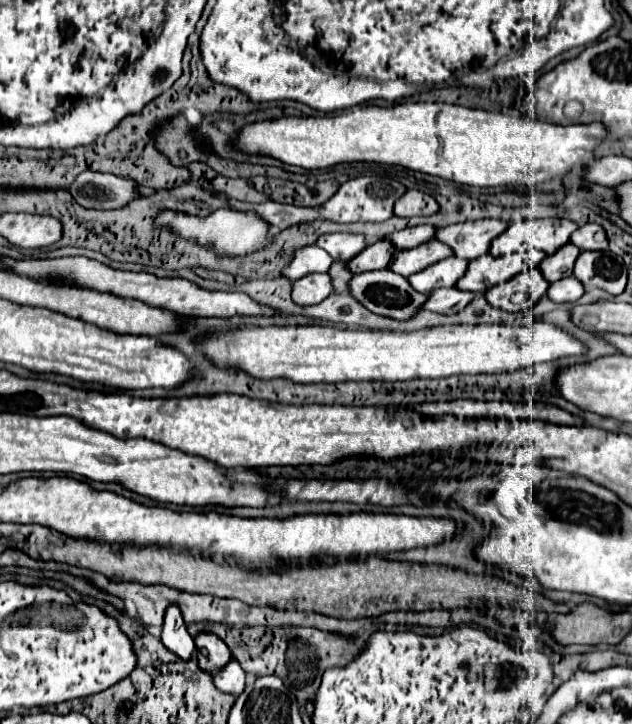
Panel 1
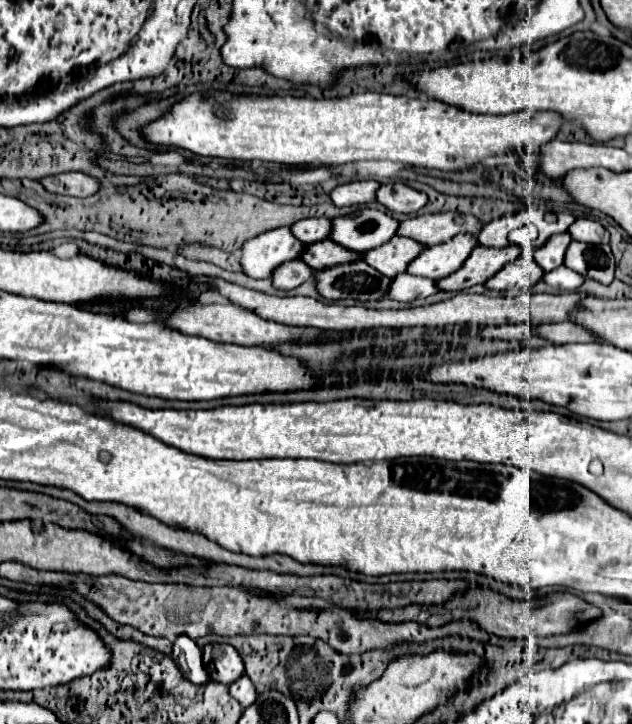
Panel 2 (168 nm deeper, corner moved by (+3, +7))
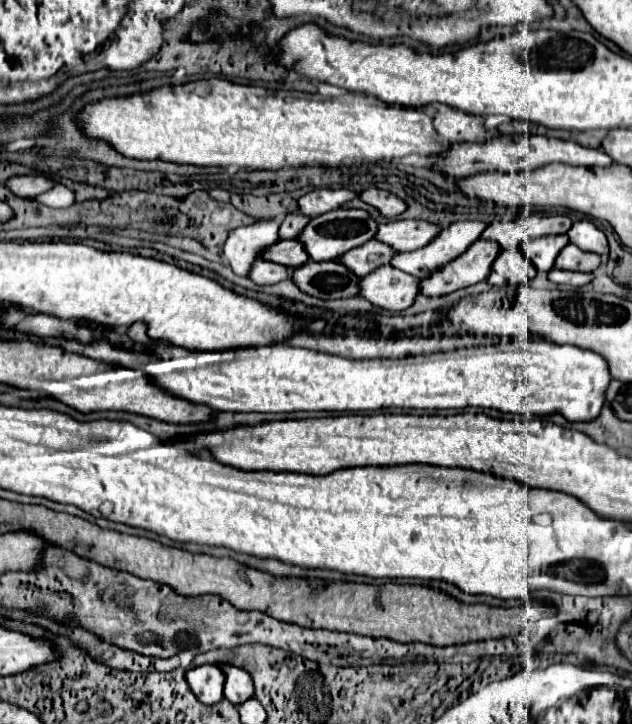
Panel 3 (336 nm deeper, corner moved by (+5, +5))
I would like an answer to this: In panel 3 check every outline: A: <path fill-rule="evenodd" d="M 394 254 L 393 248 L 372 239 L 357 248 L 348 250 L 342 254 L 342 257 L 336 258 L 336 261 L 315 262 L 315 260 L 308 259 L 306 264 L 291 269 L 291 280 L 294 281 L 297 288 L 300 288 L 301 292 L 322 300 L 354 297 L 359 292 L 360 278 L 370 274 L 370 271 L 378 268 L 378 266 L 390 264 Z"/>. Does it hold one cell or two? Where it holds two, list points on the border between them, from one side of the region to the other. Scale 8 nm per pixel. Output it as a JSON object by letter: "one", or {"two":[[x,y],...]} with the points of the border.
{"A":{"two":[[335,261],[341,262],[360,277]]}}

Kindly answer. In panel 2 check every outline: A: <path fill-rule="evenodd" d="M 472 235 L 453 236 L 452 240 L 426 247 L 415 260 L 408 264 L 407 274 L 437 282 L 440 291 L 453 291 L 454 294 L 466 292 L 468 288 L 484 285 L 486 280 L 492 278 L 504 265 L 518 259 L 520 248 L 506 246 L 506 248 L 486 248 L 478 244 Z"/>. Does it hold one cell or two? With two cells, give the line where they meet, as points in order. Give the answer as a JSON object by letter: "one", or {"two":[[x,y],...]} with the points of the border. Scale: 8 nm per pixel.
{"A":{"two":[[477,243],[458,269],[442,277],[437,282]]}}

